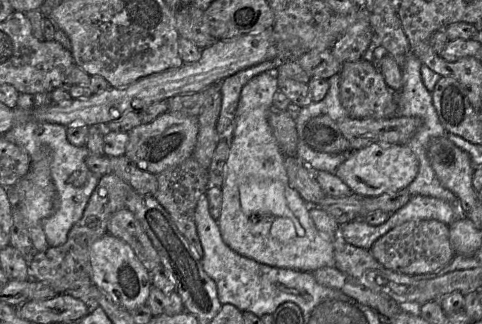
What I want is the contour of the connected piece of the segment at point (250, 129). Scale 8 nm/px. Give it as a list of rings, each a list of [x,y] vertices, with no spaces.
[[[276,69],[254,76],[241,90],[230,138],[226,176],[221,186],[222,207],[217,220],[220,233],[224,242],[232,250],[268,266],[303,272],[313,272],[322,267],[333,267],[334,238],[329,238],[316,229],[309,214],[310,205],[292,187],[285,166],[285,154],[268,122],[268,113],[273,106],[274,95],[277,91]]]

